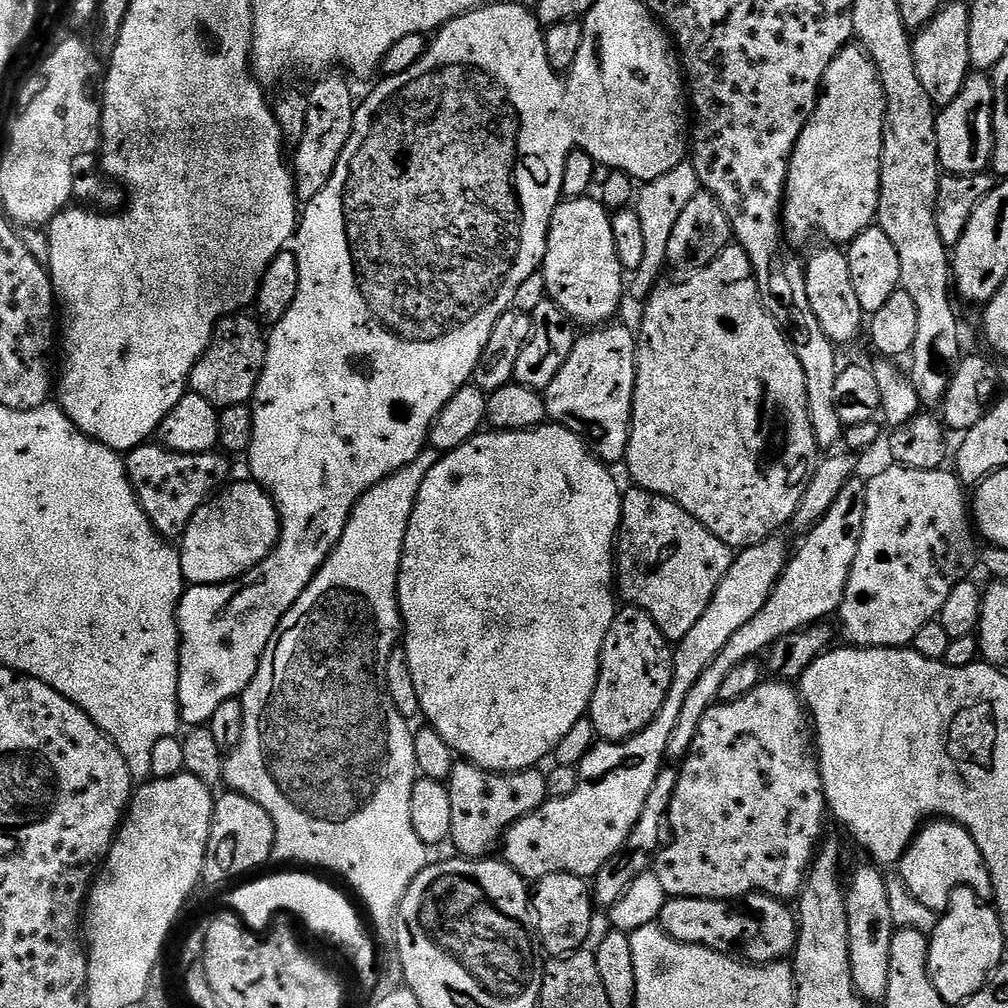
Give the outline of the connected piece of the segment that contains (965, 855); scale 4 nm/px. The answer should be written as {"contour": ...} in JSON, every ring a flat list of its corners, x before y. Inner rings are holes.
{"contour":[[936,818,925,823,920,831,913,836,912,845,904,852,898,865,898,871,900,871,898,872,899,879,904,881,910,894,914,894,914,898,918,898,918,902,922,902,922,906,926,906,937,914,942,914,948,909,950,894,956,888,972,888,974,894,978,894,978,898,985,902,991,901,994,896,992,875,982,858,982,850,978,850,974,838,970,838,970,834,961,824,954,824,951,820]]}

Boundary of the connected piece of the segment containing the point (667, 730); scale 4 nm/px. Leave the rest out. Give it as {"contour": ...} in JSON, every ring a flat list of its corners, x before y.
{"contour":[[769,538,761,544,755,544,749,548,735,553,730,570,726,578,718,586,714,598,710,598,710,606,694,622,694,627,686,638,682,638,675,645,672,653,672,685,666,694,666,702,662,702,662,710,654,719,646,725,637,736,631,736,628,740,619,742,597,742,582,758,578,766,580,777,578,786,574,794,566,798,549,798,545,800,541,808,536,808,529,816,523,816,509,828,502,841,502,859,505,864,510,865,519,876,523,876,525,881,539,882,543,876,565,872,585,878,595,877,598,870,611,856,630,838,630,830,638,822,642,810,646,806,646,798,650,798,650,786,654,786,654,778,658,778,661,768,665,767,668,747,670,746,670,734,674,734,674,726,678,726,678,714,682,711,682,702,686,702,686,694,690,694,694,682,702,678,702,670,722,654,722,646,730,642,735,632,750,622,762,606,770,598,770,594,776,588,776,583,780,580,780,575,784,573,784,568,790,559,790,548,780,541,780,538]]}

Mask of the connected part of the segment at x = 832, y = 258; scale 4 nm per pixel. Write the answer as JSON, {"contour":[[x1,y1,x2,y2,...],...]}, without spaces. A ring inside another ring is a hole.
{"contour":[[824,246,820,248,804,268,804,277,806,278,806,294,810,298,810,310,814,310,814,318,818,318,818,326,822,326,822,334,830,338,833,344,843,346,843,344,852,344,860,336,860,331,865,331,866,314,862,310,858,298,854,295,854,281,850,278,850,262,848,261,847,251,841,250,836,246]]}

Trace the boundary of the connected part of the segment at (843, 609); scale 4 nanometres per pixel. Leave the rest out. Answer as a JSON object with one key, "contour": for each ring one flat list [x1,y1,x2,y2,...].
{"contour":[[891,467,878,473,872,481,867,481,862,538,838,613,844,636,848,639,845,641,858,648,903,648,911,645,914,634,939,617,946,598,950,598,952,587,969,579,973,575,972,567,978,564,970,500,964,497,965,485,960,483,955,471]]}

